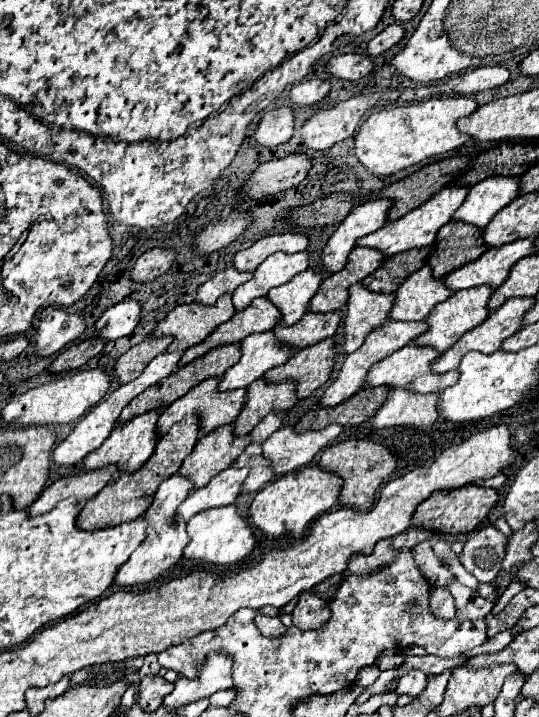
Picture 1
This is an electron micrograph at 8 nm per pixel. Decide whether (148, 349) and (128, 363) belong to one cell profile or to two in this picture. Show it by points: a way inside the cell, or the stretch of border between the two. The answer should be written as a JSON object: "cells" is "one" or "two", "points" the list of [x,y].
{"cells":"one","points":[[139,359]]}

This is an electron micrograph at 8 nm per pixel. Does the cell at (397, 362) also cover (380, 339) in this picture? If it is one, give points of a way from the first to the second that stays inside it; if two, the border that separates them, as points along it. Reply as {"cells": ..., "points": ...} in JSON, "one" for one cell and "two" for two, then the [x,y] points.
{"cells":"two","points":[[362,389],[367,372],[379,360],[384,360],[389,354],[412,343]]}

